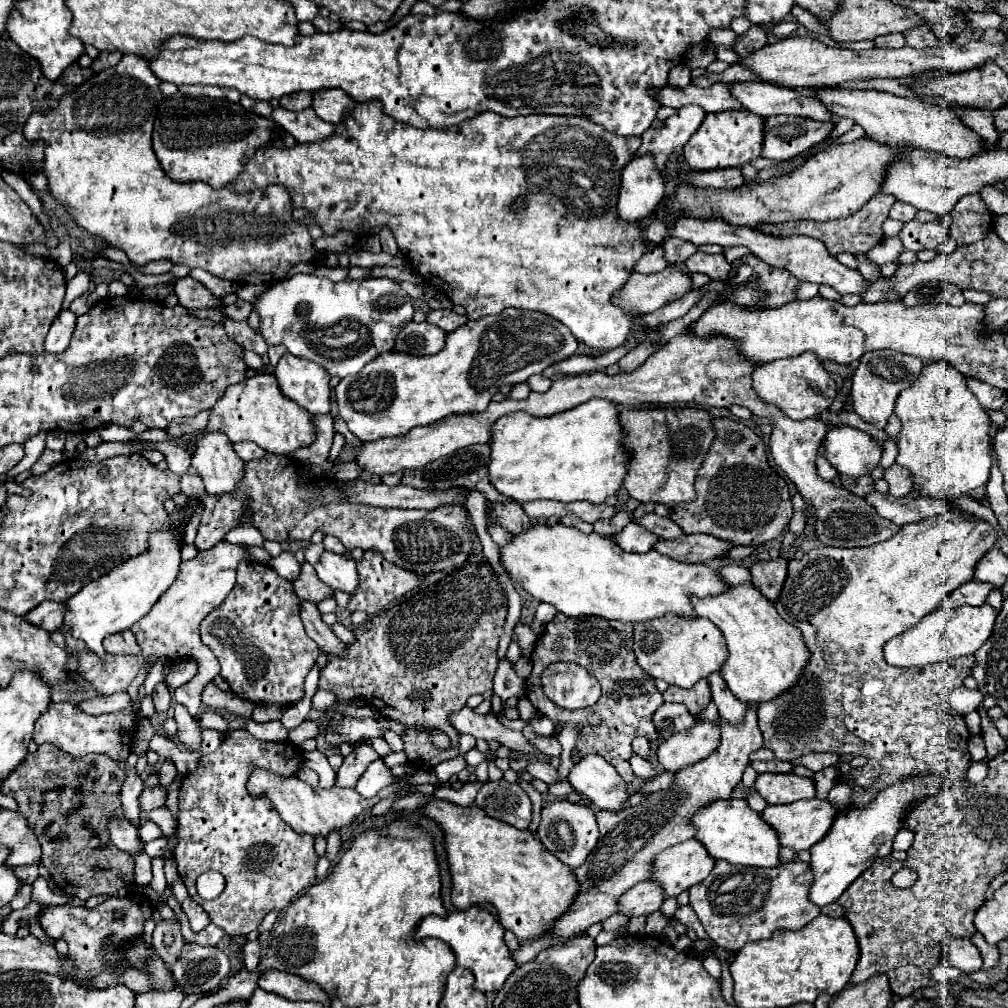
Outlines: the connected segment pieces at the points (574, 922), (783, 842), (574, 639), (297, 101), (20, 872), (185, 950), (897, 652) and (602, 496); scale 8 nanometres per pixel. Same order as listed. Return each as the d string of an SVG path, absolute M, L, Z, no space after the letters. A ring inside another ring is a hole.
M748 704L744 720L738 726L734 726L734 724L730 724L724 718L718 716L714 720L718 724L718 728L720 728L720 744L718 744L718 748L706 760L700 760L694 766L688 766L688 768L676 772L676 776L674 776L674 780L672 780L672 784L670 784L668 790L652 792L638 806L630 806L624 812L602 812L600 810L596 814L598 828L600 828L600 840L598 840L596 848L590 852L588 860L580 868L574 868L574 876L576 876L576 880L580 884L580 890L578 890L574 902L570 904L570 908L560 918L554 920L552 928L548 930L550 938L572 938L572 936L578 936L578 934L586 932L592 924L602 922L608 916L616 914L616 900L628 888L632 888L634 884L638 884L638 882L642 882L642 880L648 878L648 872L652 870L652 860L656 858L656 854L662 852L662 850L666 850L666 848L670 848L670 846L674 846L674 844L690 840L694 836L696 830L690 826L690 818L704 804L708 804L712 800L730 798L734 786L742 780L744 768L750 764L750 754L754 750L762 748L762 732L760 732L758 722L756 722L756 710L758 710L758 704Z
M812 798L812 800L798 800L796 804L766 806L760 812L760 816L766 824L770 824L778 832L780 846L796 848L800 852L800 850L808 850L812 844L816 844L820 838L824 838L824 834L828 832L828 828L832 826L832 822L836 818L836 810L832 808L832 804L828 800Z
M562 612L556 614L554 622L548 622L542 636L536 642L536 648L532 652L532 674L526 680L526 696L536 706L536 710L548 718L552 718L554 724L580 724L582 732L576 744L576 750L580 750L580 756L584 754L600 754L604 756L624 778L626 784L634 780L634 772L630 768L630 756L632 756L632 740L636 736L644 736L650 742L658 738L656 728L652 724L652 714L662 706L662 694L654 686L654 678L648 676L636 662L634 650L632 650L632 624L620 622L620 620L600 620L594 616L580 616L580 618L568 618ZM552 642L562 642L564 650L560 654L552 652ZM552 662L576 662L584 666L588 672L596 676L596 680L602 686L602 702L596 702L590 710L560 710L556 704L546 700L546 694L540 684L540 672ZM590 714L598 714L602 718L600 726L588 726L586 718Z
M294 92L292 96L284 96L284 100L280 100L280 106L286 110L304 110L310 106L310 102L312 102L310 92Z
M38 864L36 866L16 866L12 868L12 872L22 884L32 884L38 878Z
M184 940L178 960L172 964L174 980L186 994L200 994L216 990L228 976L230 960L218 946L200 946Z
M990 604L960 606L952 610L936 608L934 612L924 616L916 626L888 640L884 644L884 658L892 666L908 668L908 666L928 666L928 664L944 662L950 658L974 654L992 636L996 614L998 612Z
M592 398L570 412L548 418L530 418L524 412L514 412L492 426L488 478L502 496L518 504L532 500L586 500L602 504L608 496L616 494L628 470L618 442L618 408L608 404L608 400Z

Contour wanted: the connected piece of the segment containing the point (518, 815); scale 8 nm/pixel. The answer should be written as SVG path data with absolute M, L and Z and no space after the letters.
M504 778L488 780L476 796L476 806L518 830L526 830L532 820L532 802L528 794L518 784L510 784Z

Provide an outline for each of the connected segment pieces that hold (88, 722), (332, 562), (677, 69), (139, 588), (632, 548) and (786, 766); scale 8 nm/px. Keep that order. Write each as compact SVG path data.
M142 685L138 690L138 700L132 700L128 708L114 712L114 714L100 714L100 716L88 716L68 702L52 702L52 708L44 716L40 716L40 720L36 720L32 740L36 744L50 742L52 746L56 746L58 750L74 758L86 756L88 752L98 752L98 754L110 756L116 762L126 760L132 752L130 744L132 744L132 736L136 730L136 702L142 702L145 695L145 688Z
M324 550L314 568L316 568L318 578L330 588L344 590L348 594L354 592L356 582L358 582L358 572L356 572L356 562L352 558Z
M684 64L675 66L668 76L668 84L684 87L691 82L691 69Z
M188 498L182 508L168 514L170 526L164 530L150 532L148 548L140 556L132 556L124 560L120 566L112 568L106 576L96 582L88 582L72 600L68 600L68 616L64 618L62 628L70 628L78 640L84 640L88 648L96 654L106 656L102 646L104 636L116 634L132 628L140 618L144 618L150 608L160 600L160 596L174 584L182 564L182 546L184 546L184 530L190 518L198 512L198 498Z
M630 522L620 536L612 536L614 542L624 550L624 552L650 552L654 548L654 544L660 540L656 534L652 534L650 530L646 530L644 526Z
M770 760L770 762L752 762L752 768L762 774L762 772L780 772L780 774L786 774L786 772L792 772L794 764L790 762L782 762L782 760Z

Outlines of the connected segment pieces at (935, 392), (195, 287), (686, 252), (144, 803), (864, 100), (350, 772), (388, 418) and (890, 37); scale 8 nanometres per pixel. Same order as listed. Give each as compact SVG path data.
M936 360L922 368L916 382L902 390L896 400L894 414L902 422L902 432L898 436L898 458L900 466L906 466L912 472L914 488L922 492L922 496L932 498L958 498L966 496L970 490L984 486L990 478L992 456L990 456L990 416L976 400L976 396L968 390L964 374L960 374L950 362Z
M178 278L174 284L174 294L178 296L180 304L188 310L218 310L224 308L222 298L216 298L204 284L194 278Z
M670 236L670 238L662 240L662 250L664 250L664 258L666 258L668 266L674 266L680 262L686 262L696 252L696 246Z
M146 786L144 792L140 794L140 808L144 812L164 806L164 802L166 802L166 792L160 790L160 786Z
M818 88L816 100L820 100L835 118L850 118L859 124L868 136L874 140L892 144L892 146L906 146L906 148L924 148L946 152L948 156L976 156L976 152L984 152L982 138L964 126L958 116L948 112L942 106L934 106L922 100L900 98L880 90L852 90L852 88Z
M362 746L360 750L352 750L352 754L344 758L344 764L336 772L336 784L334 786L354 788L358 778L362 776L362 772L368 768L368 764L379 758L380 756L370 746Z
M506 308L500 314L470 320L466 326L456 328L448 334L446 346L432 356L408 356L404 352L384 352L376 360L368 362L356 376L346 376L336 386L336 402L342 420L350 432L362 440L372 442L384 436L404 436L416 426L434 424L450 414L476 414L484 412L492 396L500 392L504 384L526 382L532 374L540 374L544 368L570 358L578 348L578 340L572 332L544 316L542 312L524 312L518 308Z
M886 34L886 36L878 36L874 40L876 48L902 48L904 46L904 36L902 34Z

